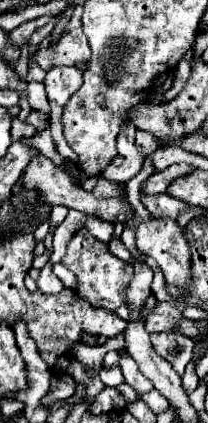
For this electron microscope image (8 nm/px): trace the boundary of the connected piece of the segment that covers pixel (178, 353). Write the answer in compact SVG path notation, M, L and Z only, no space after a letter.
M158 332L158 334L150 334L152 346L156 350L158 356L162 356L164 360L168 360L172 364L172 368L182 376L186 364L192 360L192 340L178 334L178 332Z

